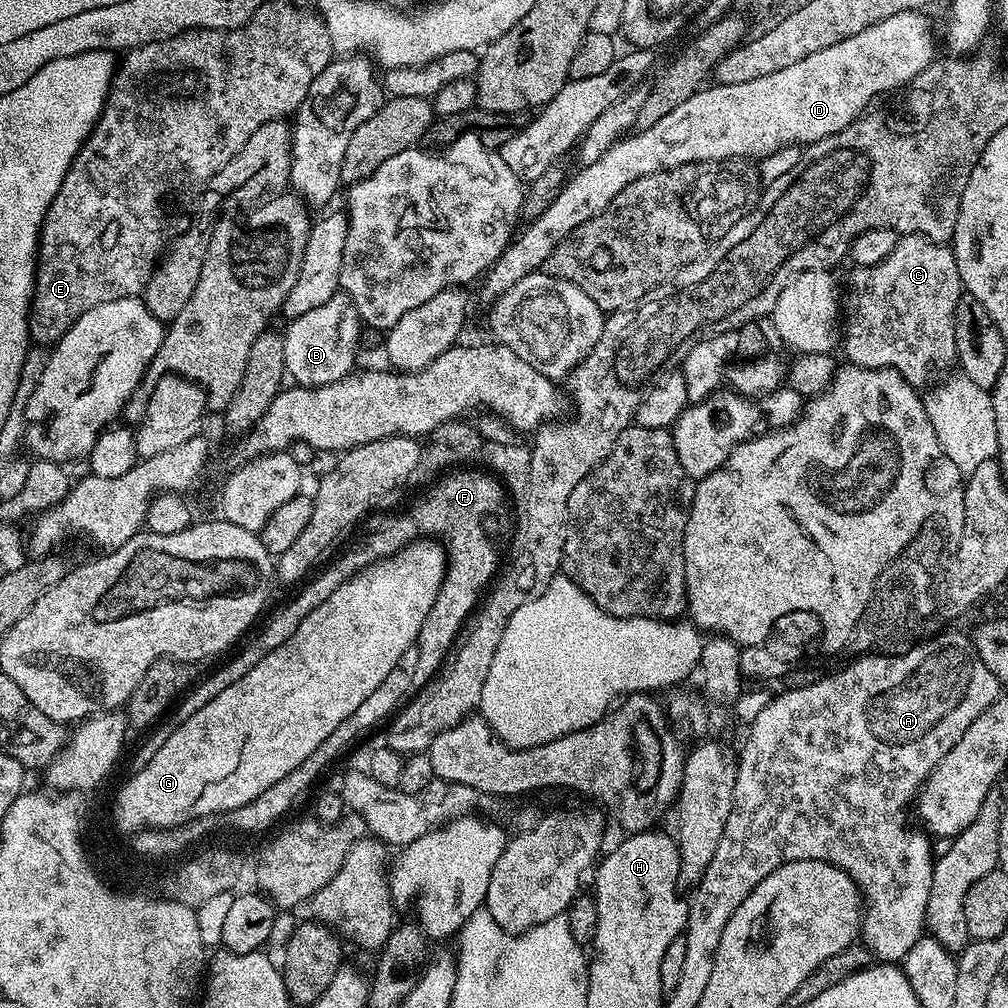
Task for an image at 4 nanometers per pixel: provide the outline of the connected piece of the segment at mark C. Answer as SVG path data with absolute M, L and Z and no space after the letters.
M904 234L882 262L865 268L853 267L851 271L852 289L848 292L848 300L846 296L846 315L842 320L842 349L851 363L860 368L892 368L917 390L931 385L932 375L939 368L957 363L955 310L962 285L956 256L947 243Z

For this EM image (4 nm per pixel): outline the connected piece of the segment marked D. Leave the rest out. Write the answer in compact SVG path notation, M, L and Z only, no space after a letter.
M920 10L899 12L885 20L874 22L874 26L866 26L861 32L842 42L834 42L834 46L826 46L826 50L818 50L818 54L809 54L808 57L802 58L802 62L794 62L785 66L783 70L774 70L774 74L762 74L753 78L751 82L709 83L690 98L686 98L682 106L674 106L674 110L670 110L666 118L658 118L654 126L633 131L623 140L617 140L614 146L610 146L610 150L606 150L606 154L602 154L602 158L598 158L598 162L583 165L579 169L581 172L561 187L560 193L548 203L540 216L519 229L518 235L508 245L507 250L492 263L483 277L479 285L481 298L488 300L487 302L495 302L499 296L506 294L506 290L510 290L510 286L514 286L514 282L522 282L522 278L526 278L532 272L541 271L547 259L554 254L554 248L572 230L606 211L611 205L611 200L635 179L658 174L660 171L670 171L674 167L711 162L710 160L732 162L735 156L763 158L774 154L780 148L792 145L807 146L830 134L838 134L843 128L860 119L869 107L867 104L875 96L903 89L937 59L938 40L937 37L936 40L932 37L932 24L924 14Z

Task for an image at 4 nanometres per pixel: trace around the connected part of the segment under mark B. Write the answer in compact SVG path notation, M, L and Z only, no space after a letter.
M338 294L334 298L330 298L330 302L322 302L322 306L318 306L314 310L306 310L306 314L302 314L296 321L289 323L287 326L289 328L283 329L282 332L284 353L286 354L284 370L291 379L292 376L296 379L293 381L297 385L306 388L326 386L330 382L338 382L343 376L348 375L357 367L356 343L360 340L362 321L350 297Z

